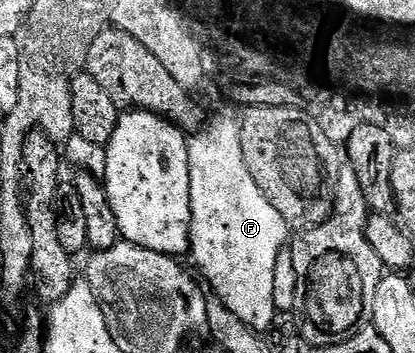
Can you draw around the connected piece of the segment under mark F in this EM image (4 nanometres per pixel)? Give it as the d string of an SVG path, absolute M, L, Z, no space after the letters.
M234 117L232 118L216 118L212 123L209 121L207 126L204 129L201 129L199 132L193 133L191 137L188 138L188 159L190 160L190 208L192 209L192 227L190 228L190 258L193 258L196 261L196 266L201 270L202 273L208 277L207 285L210 287L212 285L212 290L215 297L222 303L226 304L226 308L230 308L230 312L234 312L234 316L238 316L238 320L242 320L242 324L246 324L250 327L250 329L257 332L268 332L271 331L272 321L274 320L274 316L278 313L276 309L276 305L274 304L274 268L278 264L278 256L286 249L286 243L290 238L290 231L288 225L286 224L286 220L282 220L282 216L278 216L278 208L274 208L274 204L270 204L270 200L266 200L266 196L261 190L258 188L258 184L254 184L254 176L250 176L250 168L246 168L246 164L244 163L244 157L242 156L242 144L240 143L240 124L239 121Z

